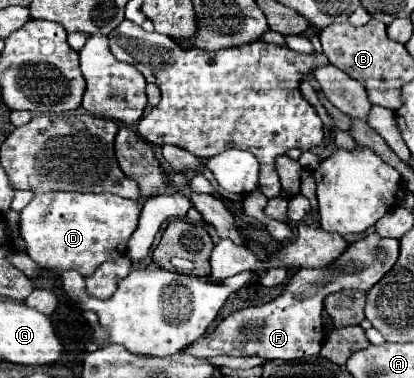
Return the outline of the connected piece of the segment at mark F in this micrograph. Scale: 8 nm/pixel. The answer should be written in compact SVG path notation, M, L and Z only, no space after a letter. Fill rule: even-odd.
M368 234L366 238L360 238L352 244L348 244L348 248L328 266L324 268L300 268L292 280L286 284L284 292L262 306L250 306L238 312L232 312L228 318L224 318L218 328L214 330L214 334L210 336L202 336L196 344L192 344L188 350L188 354L192 356L200 356L200 358L212 358L212 356L260 356L266 360L300 360L308 357L318 356L320 348L324 342L325 329L322 326L322 308L324 308L324 298L332 292L344 290L344 288L354 288L354 290L370 290L384 274L388 274L394 264L398 260L398 240L396 238L382 238L380 234Z

